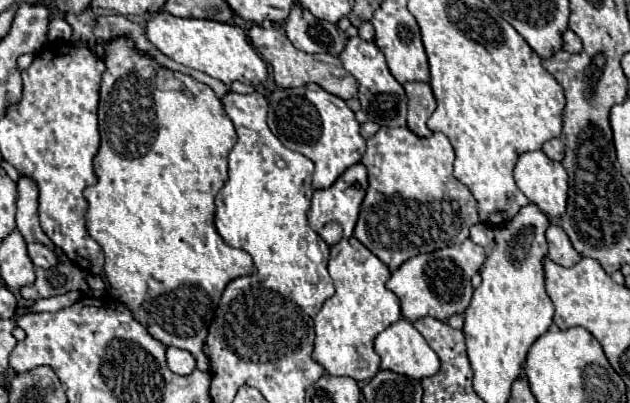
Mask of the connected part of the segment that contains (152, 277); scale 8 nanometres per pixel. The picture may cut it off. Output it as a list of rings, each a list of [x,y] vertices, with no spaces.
[[[115,37],[111,41],[107,41],[103,45],[105,55],[103,61],[107,65],[103,77],[101,77],[101,93],[99,93],[99,133],[101,133],[101,147],[99,153],[95,157],[95,171],[99,177],[99,183],[95,187],[87,187],[85,189],[85,197],[89,201],[89,211],[85,215],[87,219],[87,231],[89,235],[103,247],[105,251],[105,275],[107,281],[113,289],[113,295],[125,303],[129,307],[129,311],[135,315],[135,319],[139,323],[143,323],[143,327],[147,327],[147,331],[161,341],[167,347],[179,347],[189,351],[195,359],[197,359],[197,367],[209,367],[209,359],[203,353],[205,347],[205,339],[207,339],[207,329],[209,323],[213,319],[213,313],[219,305],[221,293],[225,291],[227,283],[231,279],[237,279],[241,275],[251,275],[253,273],[253,259],[247,251],[243,249],[233,249],[229,247],[221,235],[215,229],[215,195],[219,193],[219,187],[223,187],[223,183],[227,181],[227,155],[231,151],[231,147],[235,145],[235,127],[231,123],[231,119],[227,117],[223,103],[215,97],[211,87],[203,87],[201,83],[197,83],[195,79],[191,79],[189,75],[177,75],[177,79],[181,81],[181,87],[177,89],[159,89],[163,87],[163,79],[165,77],[175,77],[173,71],[165,71],[161,73],[159,63],[153,57],[147,57],[147,53],[141,53],[135,45],[135,41],[131,37]]]

